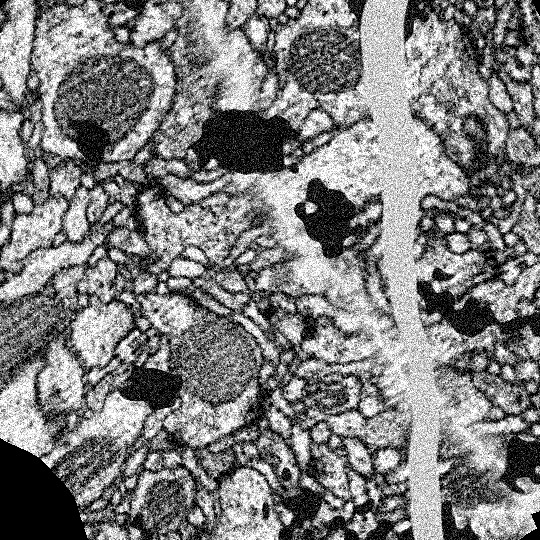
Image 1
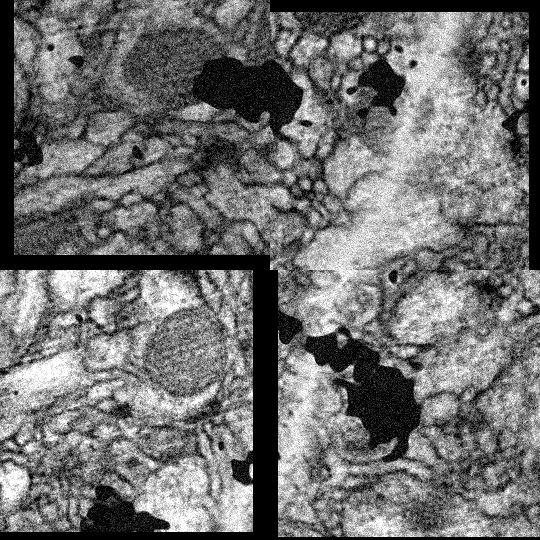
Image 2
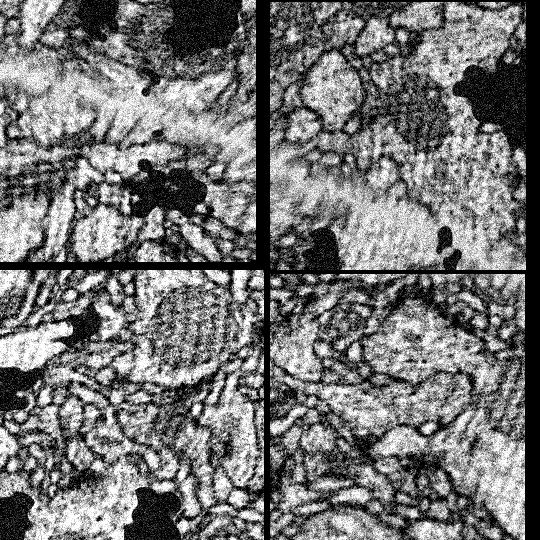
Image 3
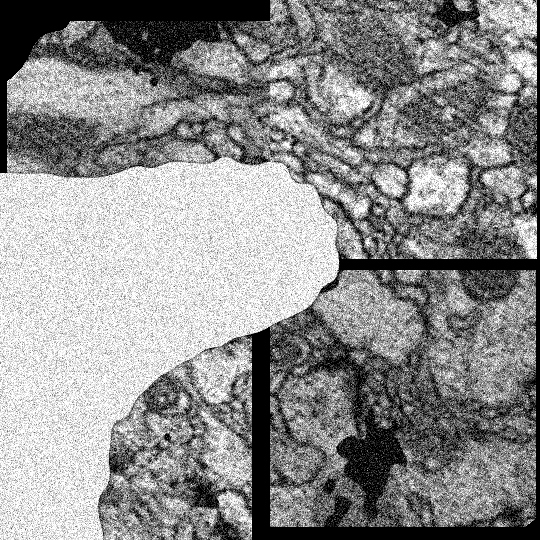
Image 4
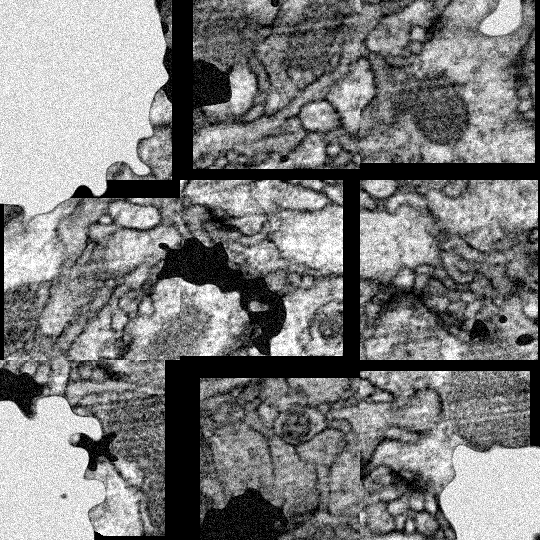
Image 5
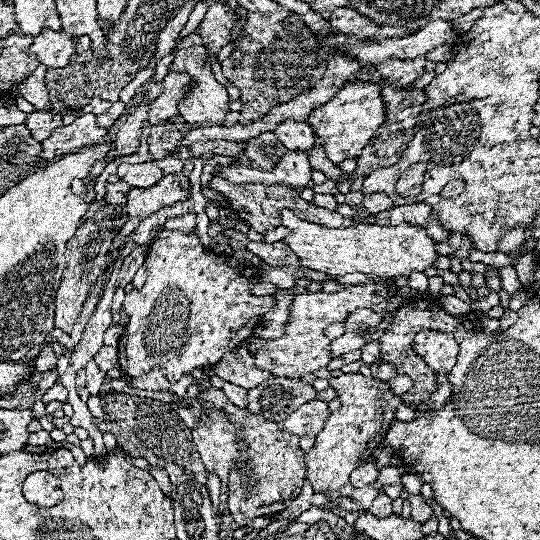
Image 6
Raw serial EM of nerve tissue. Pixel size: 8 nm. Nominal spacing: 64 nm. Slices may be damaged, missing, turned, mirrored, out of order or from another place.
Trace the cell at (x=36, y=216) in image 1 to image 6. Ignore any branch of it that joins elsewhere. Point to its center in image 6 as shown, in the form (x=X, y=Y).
(x=80, y=134)

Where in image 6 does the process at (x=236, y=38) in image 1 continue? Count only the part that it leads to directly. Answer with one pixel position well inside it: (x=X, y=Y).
(x=346, y=125)

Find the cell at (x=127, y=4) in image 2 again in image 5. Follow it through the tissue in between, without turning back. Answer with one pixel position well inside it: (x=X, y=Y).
(x=223, y=41)

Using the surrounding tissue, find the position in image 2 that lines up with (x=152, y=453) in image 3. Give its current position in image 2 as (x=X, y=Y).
(x=180, y=469)

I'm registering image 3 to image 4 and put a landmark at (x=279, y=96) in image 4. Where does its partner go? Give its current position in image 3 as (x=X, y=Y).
(x=146, y=138)

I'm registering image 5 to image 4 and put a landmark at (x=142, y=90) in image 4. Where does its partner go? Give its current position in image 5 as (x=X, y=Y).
(x=39, y=229)

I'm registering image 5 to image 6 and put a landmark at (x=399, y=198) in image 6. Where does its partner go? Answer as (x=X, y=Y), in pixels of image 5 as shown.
(x=401, y=186)

